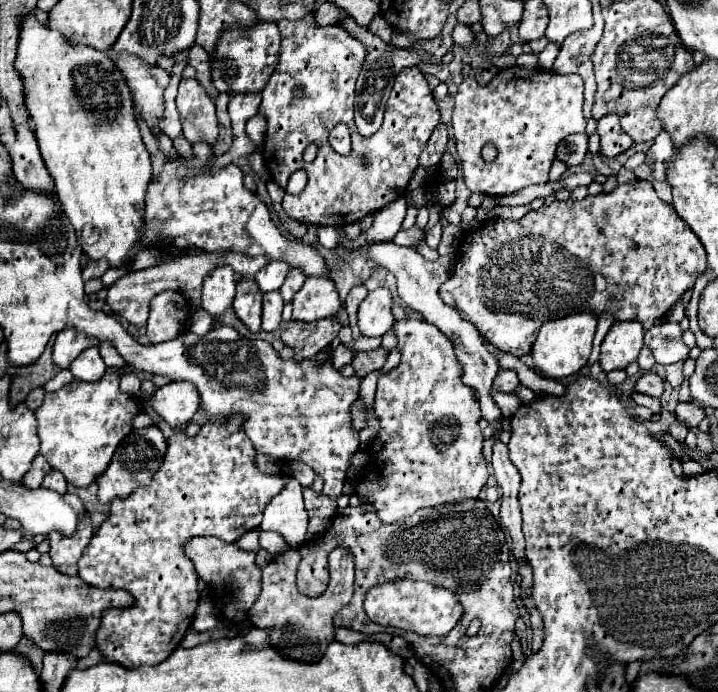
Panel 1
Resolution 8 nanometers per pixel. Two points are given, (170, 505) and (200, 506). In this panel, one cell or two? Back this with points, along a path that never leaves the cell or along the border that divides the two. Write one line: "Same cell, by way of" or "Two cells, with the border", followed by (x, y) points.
Same cell, by way of (185, 506)

